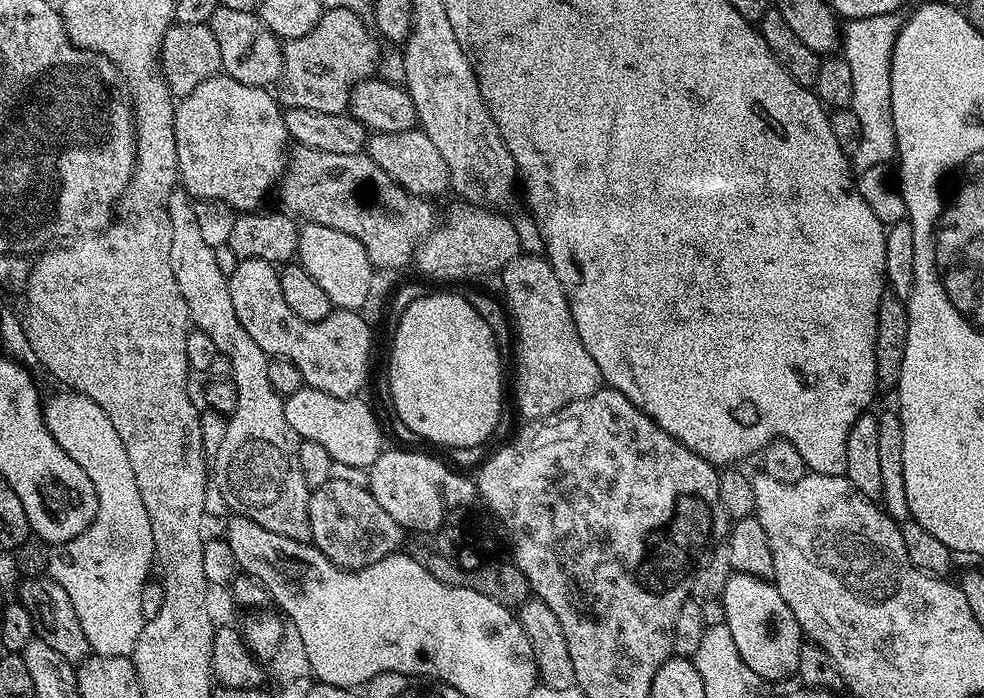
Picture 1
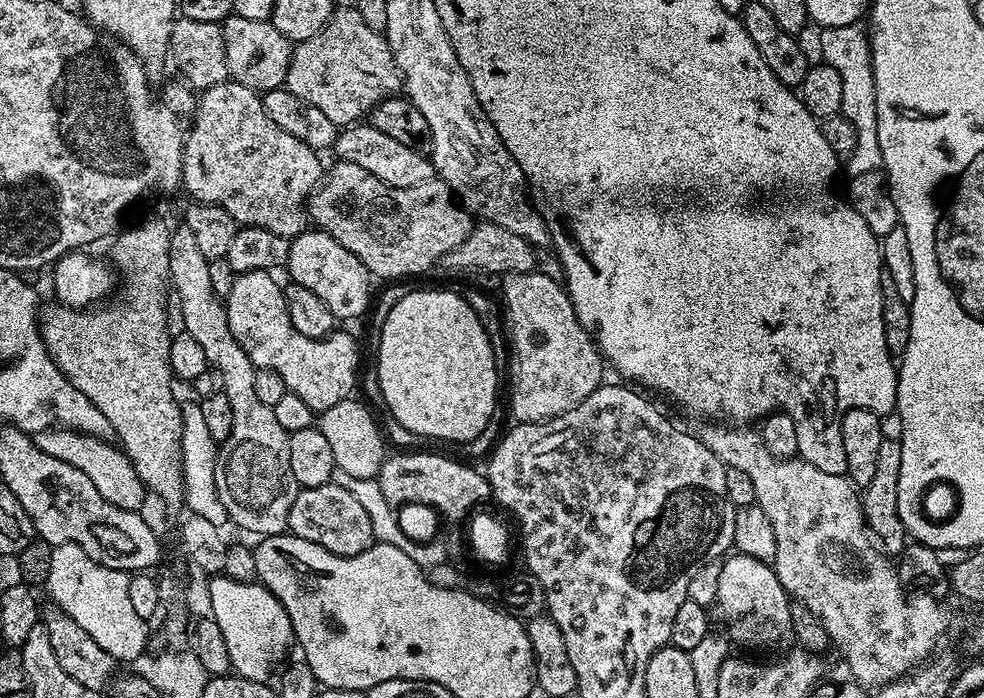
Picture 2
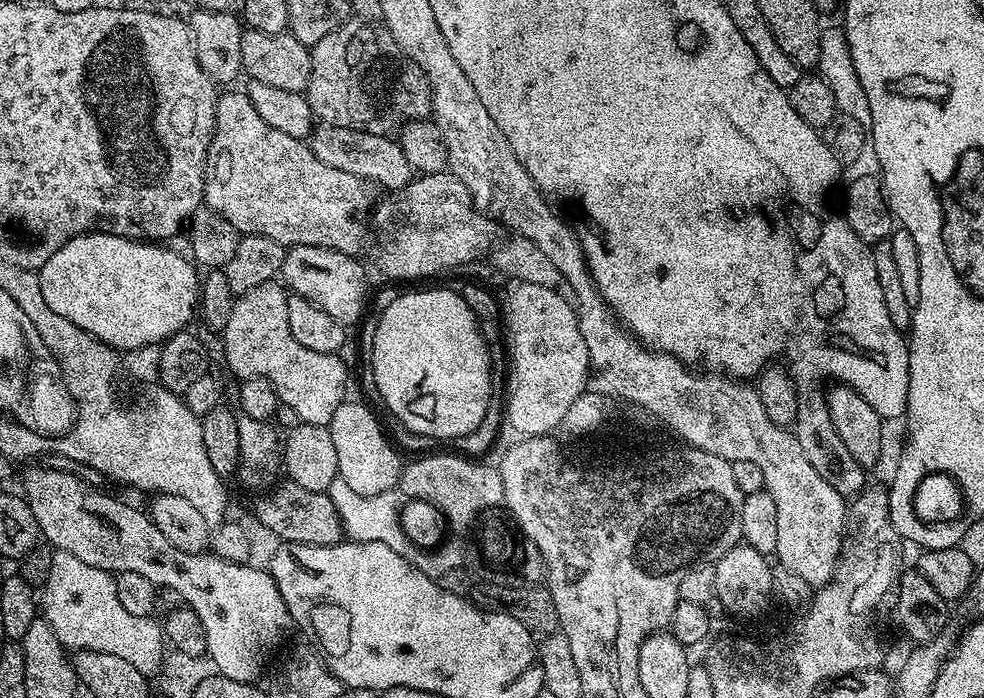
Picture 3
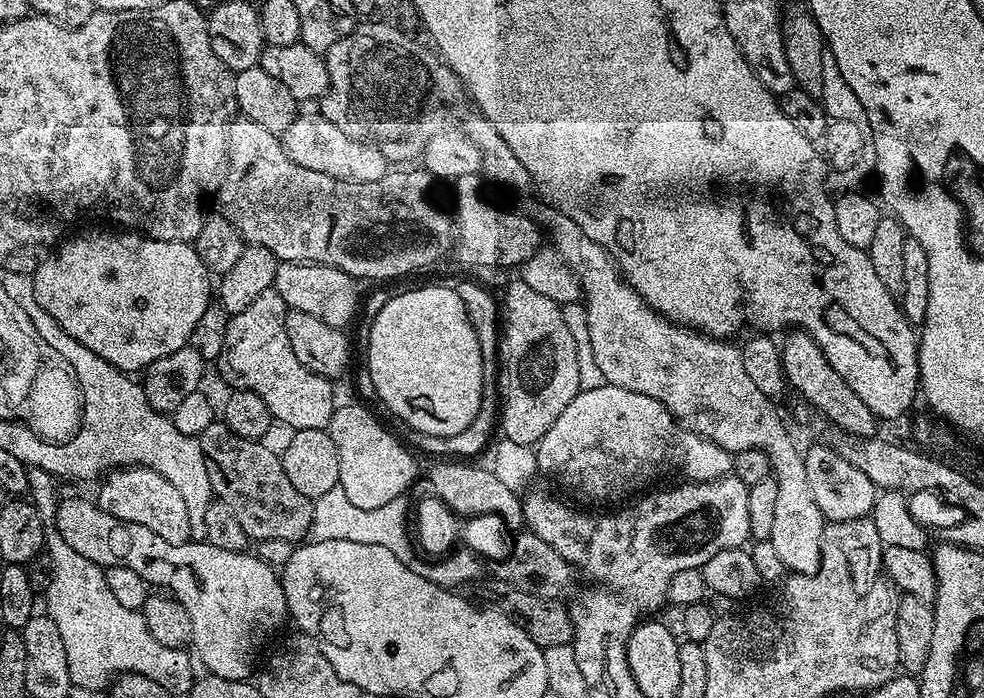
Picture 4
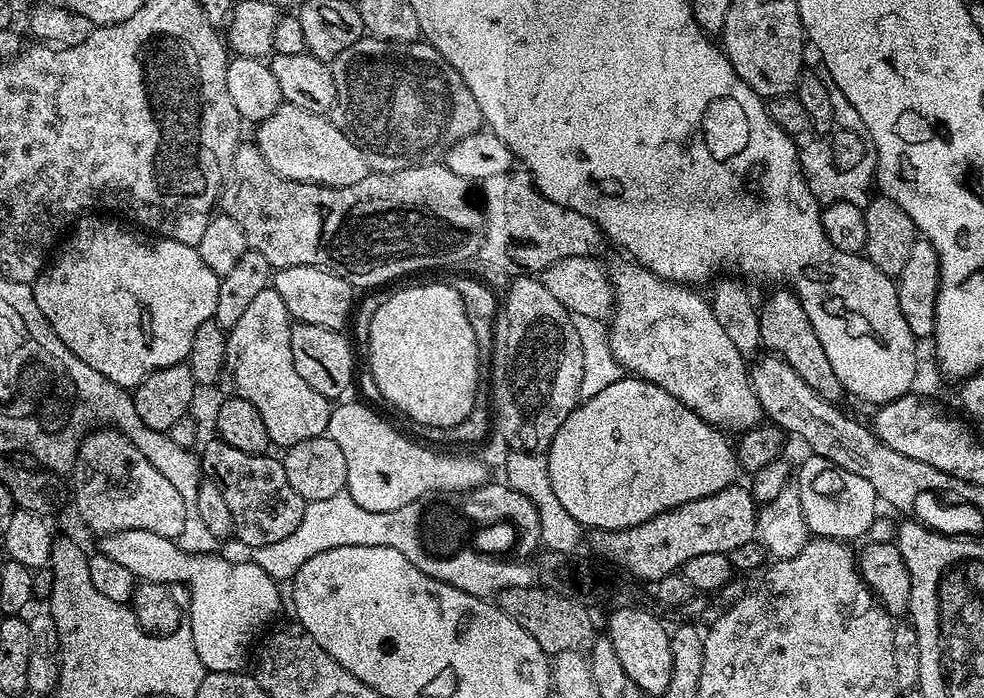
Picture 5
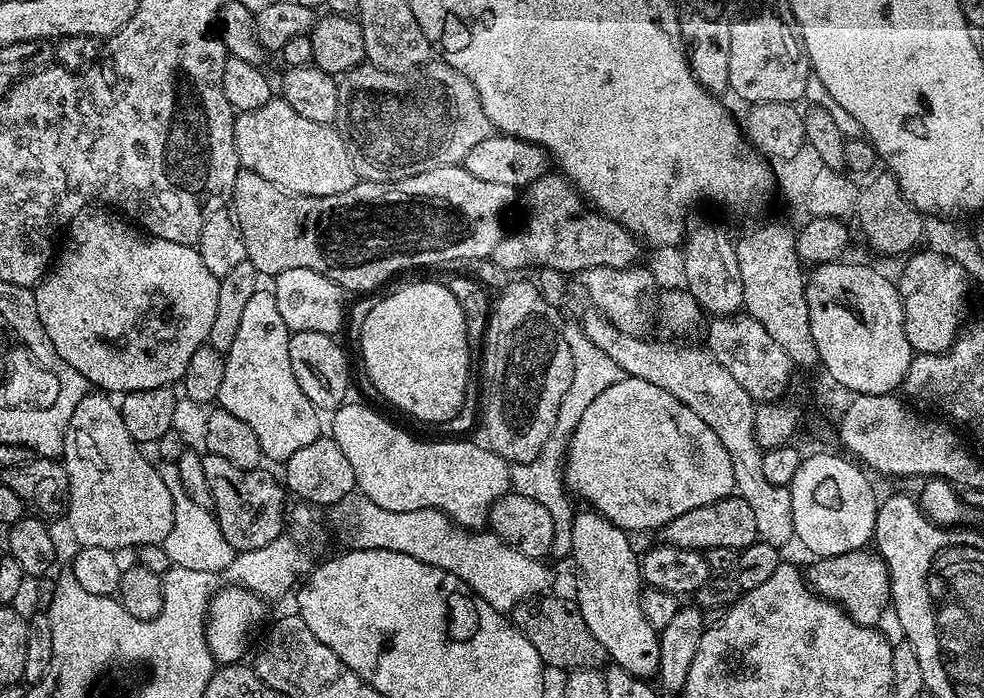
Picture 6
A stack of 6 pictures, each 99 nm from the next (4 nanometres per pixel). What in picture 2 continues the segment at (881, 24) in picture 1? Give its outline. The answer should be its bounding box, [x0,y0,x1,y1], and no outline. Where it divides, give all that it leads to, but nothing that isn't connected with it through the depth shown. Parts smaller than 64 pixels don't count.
[820,23,884,177]

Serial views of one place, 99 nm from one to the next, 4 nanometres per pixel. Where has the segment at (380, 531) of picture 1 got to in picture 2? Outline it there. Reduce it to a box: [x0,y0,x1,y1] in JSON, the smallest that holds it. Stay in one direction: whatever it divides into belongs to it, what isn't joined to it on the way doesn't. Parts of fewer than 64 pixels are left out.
[288,482,376,556]

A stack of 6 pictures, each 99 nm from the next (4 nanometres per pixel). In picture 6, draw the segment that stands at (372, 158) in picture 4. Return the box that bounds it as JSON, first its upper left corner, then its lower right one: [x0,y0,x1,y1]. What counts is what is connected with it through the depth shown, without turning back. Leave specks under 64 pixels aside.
[234,98,358,196]

